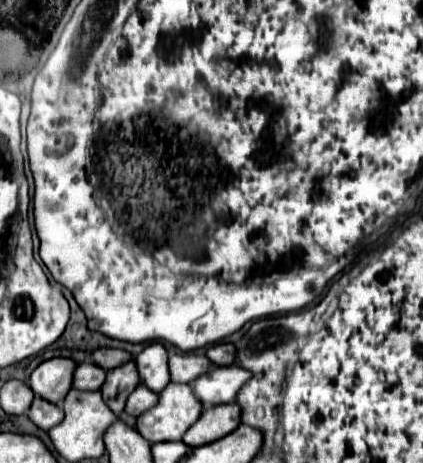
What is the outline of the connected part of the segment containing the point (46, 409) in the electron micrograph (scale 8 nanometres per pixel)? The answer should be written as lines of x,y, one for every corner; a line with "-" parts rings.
35,397
31,407
29,407
29,419
43,431
49,431
51,427
55,427
55,423
59,423
63,419
63,411
53,405
53,403
47,403
45,399
41,397

